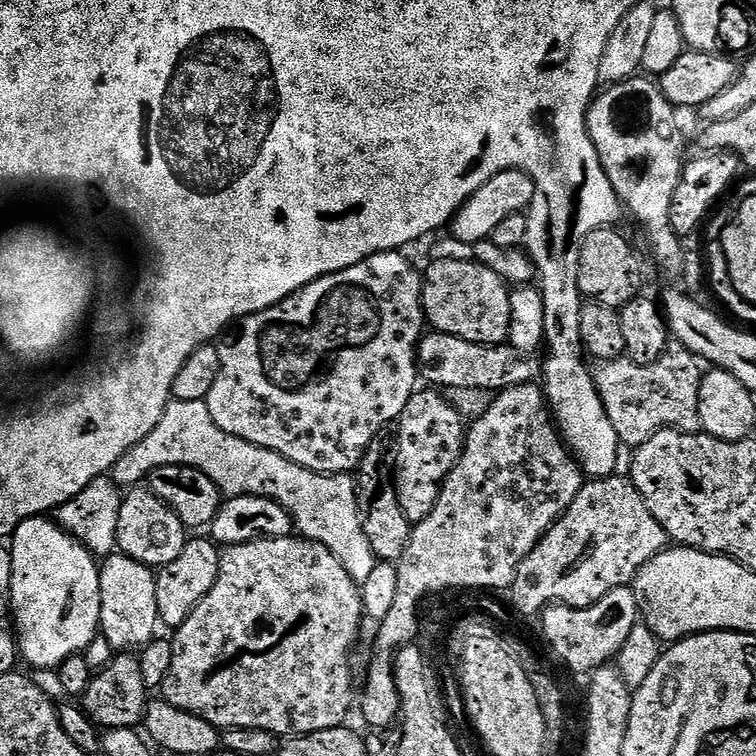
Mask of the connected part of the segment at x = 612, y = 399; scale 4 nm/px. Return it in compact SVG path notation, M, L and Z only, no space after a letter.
M676 346L653 364L635 364L633 360L621 358L609 360L601 368L604 369L597 371L595 378L621 445L628 447L629 444L629 449L635 450L663 428L697 423L696 403L700 394L702 364L695 352Z

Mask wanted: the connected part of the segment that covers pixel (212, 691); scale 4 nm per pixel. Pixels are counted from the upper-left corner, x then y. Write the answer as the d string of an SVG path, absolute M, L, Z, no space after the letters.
M293 534L290 536L267 536L264 540L251 540L245 544L233 544L225 547L220 557L220 573L214 582L214 586L210 590L210 594L206 594L206 598L202 598L202 602L198 602L198 606L190 614L190 618L186 618L186 622L182 622L182 626L175 629L174 639L172 640L174 663L170 666L170 674L164 683L162 698L166 702L170 702L172 706L178 706L178 710L186 710L190 714L200 716L206 722L213 724L217 730L227 730L229 728L257 728L258 730L266 730L277 738L291 738L293 736L309 736L312 732L321 732L322 730L341 727L341 725L347 721L344 719L347 718L348 711L352 708L352 647L355 646L356 639L360 636L360 623L365 623L365 620L366 615L364 613L364 598L361 585L348 573L346 566L344 566L337 556L326 546L313 540L306 540L299 534Z

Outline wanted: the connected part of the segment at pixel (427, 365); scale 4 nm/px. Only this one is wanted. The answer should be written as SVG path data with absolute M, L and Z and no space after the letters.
M429 331L420 337L418 349L418 368L429 380L429 385L440 390L452 387L487 389L497 393L506 388L533 383L541 375L542 364L539 359L525 358L507 343L486 345L466 342L445 332Z

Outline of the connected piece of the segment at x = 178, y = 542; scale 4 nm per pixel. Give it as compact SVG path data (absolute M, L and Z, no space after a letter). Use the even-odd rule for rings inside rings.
M137 486L124 496L116 539L116 547L123 555L142 562L147 568L159 570L182 554L185 543L186 529L183 522L169 504L153 494L151 487Z

